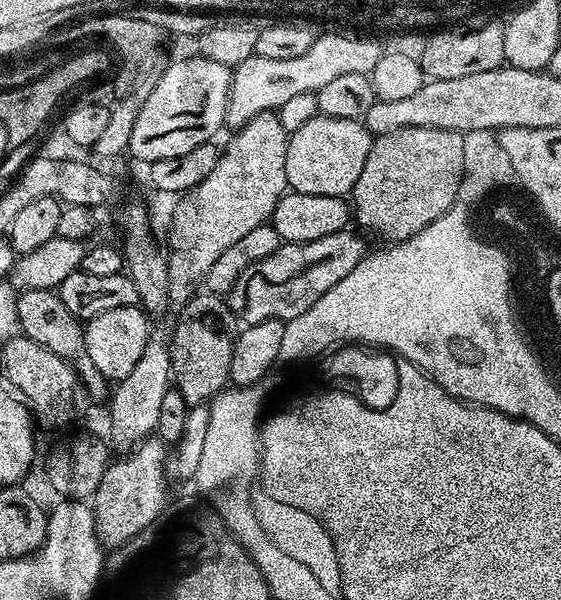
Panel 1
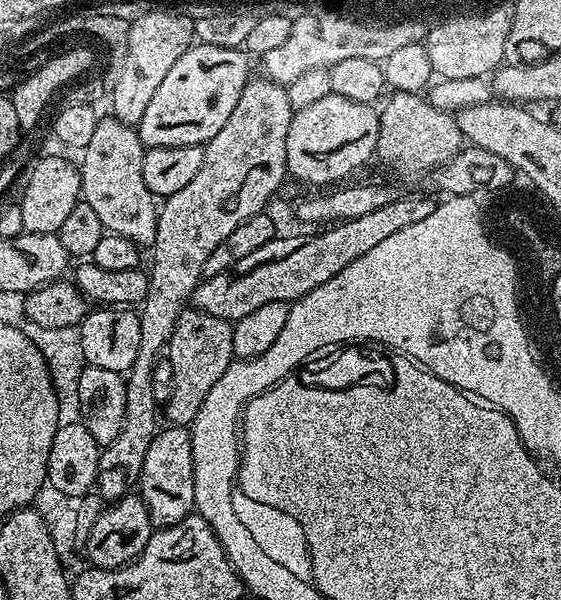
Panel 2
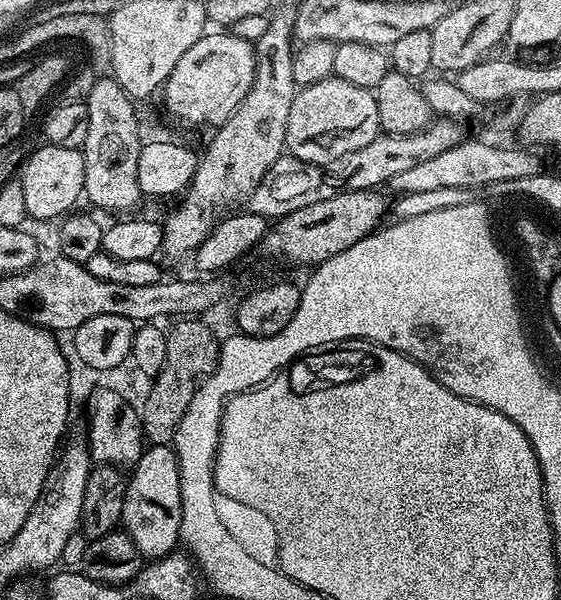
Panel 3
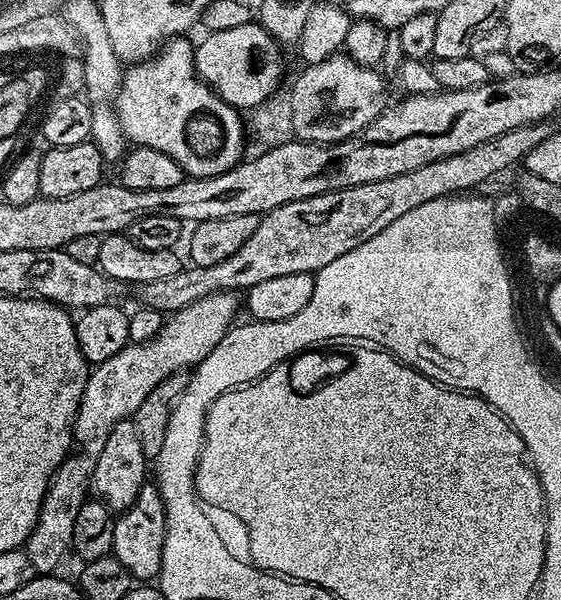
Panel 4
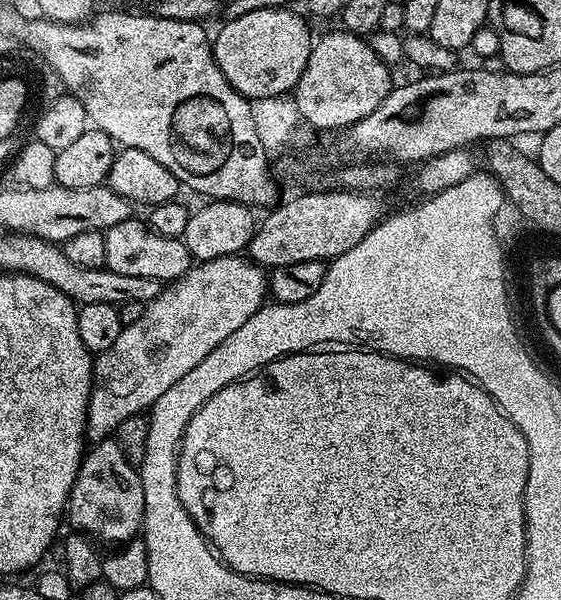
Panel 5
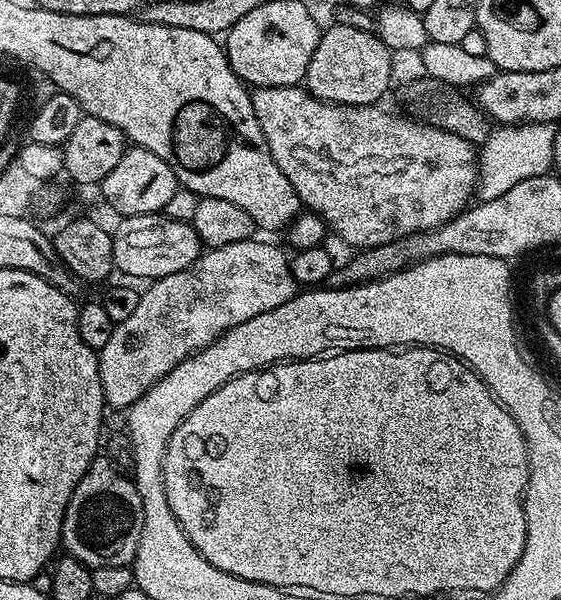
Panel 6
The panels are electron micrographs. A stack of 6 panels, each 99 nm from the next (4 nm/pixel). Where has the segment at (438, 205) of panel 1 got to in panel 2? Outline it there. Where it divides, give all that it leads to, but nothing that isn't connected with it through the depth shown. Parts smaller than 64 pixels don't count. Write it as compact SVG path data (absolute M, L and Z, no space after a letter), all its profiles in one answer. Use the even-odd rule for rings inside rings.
M392 92L383 104L384 108L379 109L380 129L375 159L381 160L390 171L400 176L420 176L423 172L425 175L454 158L454 154L465 147L466 139L459 130L455 115L438 110L423 95Z

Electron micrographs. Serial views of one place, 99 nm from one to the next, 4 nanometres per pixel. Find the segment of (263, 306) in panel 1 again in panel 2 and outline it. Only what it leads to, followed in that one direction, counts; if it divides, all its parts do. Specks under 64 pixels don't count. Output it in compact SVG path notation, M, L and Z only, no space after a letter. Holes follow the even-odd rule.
M401 195L394 202L372 210L361 218L341 221L317 231L320 232L317 236L277 235L275 240L266 242L266 246L254 250L254 254L246 254L246 258L242 258L233 271L205 276L192 291L191 307L200 308L206 314L214 314L214 318L235 322L258 310L258 306L266 306L266 302L301 300L310 294L310 290L334 278L350 262L366 254L383 239L434 214L436 205L435 199L426 196Z

